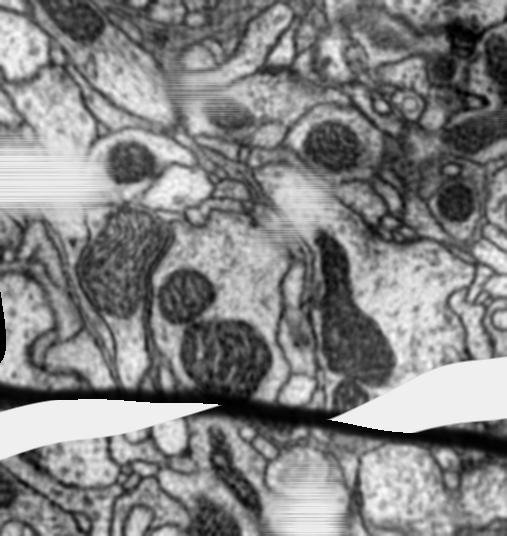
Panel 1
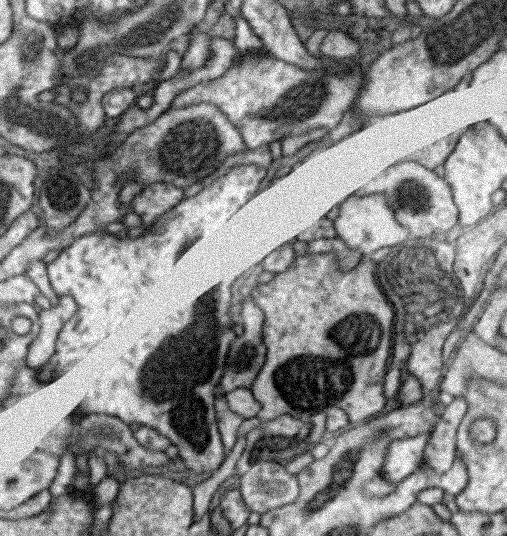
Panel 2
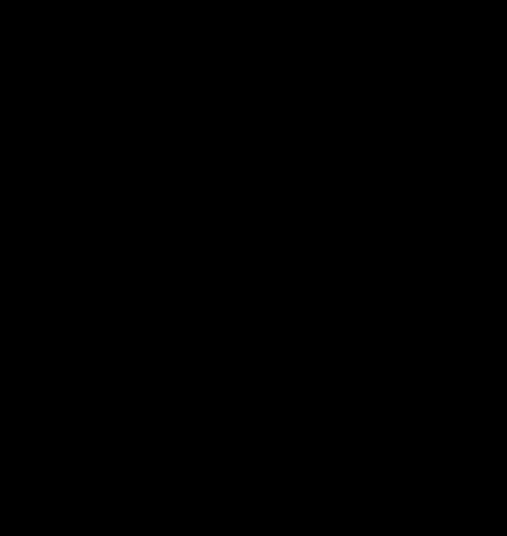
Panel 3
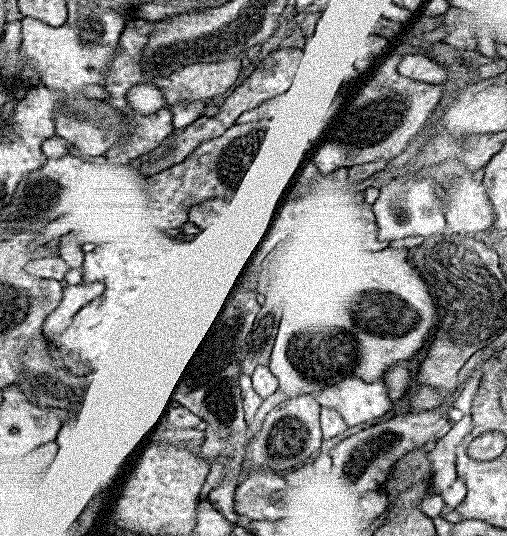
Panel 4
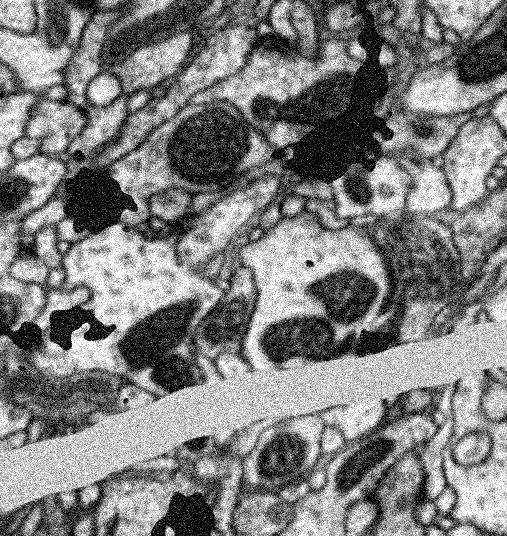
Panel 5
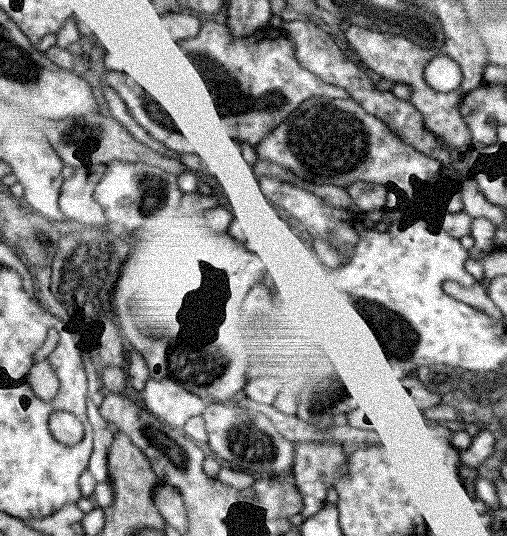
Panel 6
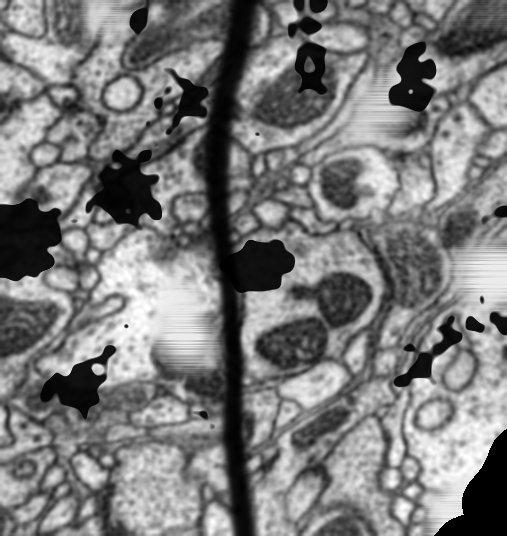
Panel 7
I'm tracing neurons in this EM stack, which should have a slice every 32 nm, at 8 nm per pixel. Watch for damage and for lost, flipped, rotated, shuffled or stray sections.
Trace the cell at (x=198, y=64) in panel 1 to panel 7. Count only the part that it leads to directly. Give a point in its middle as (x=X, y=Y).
(x=335, y=38)

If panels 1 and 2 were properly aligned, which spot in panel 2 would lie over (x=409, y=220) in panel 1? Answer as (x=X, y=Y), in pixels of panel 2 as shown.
(x=109, y=214)

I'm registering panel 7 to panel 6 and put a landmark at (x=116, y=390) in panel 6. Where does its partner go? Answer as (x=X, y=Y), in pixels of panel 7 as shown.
(x=378, y=375)

